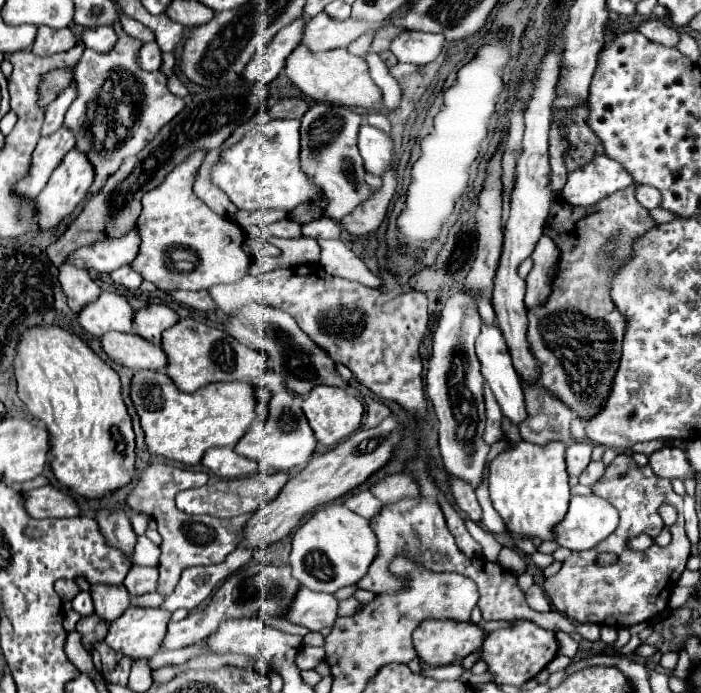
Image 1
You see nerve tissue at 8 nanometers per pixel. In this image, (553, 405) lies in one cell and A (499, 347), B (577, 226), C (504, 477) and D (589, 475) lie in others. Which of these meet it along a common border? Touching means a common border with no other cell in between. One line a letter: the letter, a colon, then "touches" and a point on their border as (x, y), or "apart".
A: touches (525, 406)
B: touches (556, 398)
C: touches (545, 443)
D: apart

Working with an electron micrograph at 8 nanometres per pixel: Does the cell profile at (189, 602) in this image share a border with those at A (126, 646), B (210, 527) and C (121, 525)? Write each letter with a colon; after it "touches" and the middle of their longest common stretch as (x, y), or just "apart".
A: touches (166, 609)
B: touches (201, 565)
C: apart

